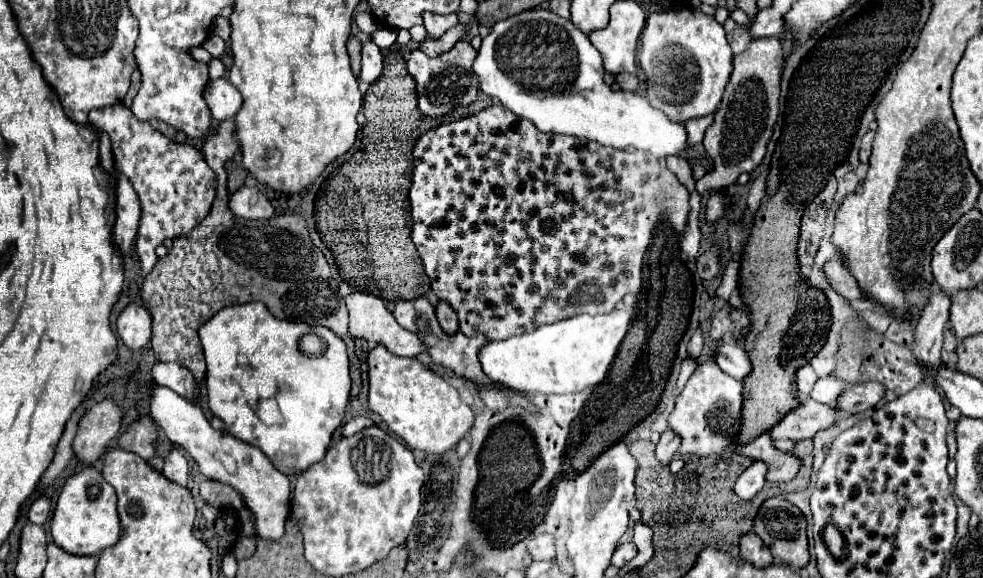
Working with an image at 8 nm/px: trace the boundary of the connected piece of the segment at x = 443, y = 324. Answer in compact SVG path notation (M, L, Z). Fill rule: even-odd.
M440 302L440 304L436 306L436 318L438 318L438 322L440 322L440 328L442 328L446 334L452 336L452 332L458 330L458 318L456 318L454 310L450 308L450 304Z

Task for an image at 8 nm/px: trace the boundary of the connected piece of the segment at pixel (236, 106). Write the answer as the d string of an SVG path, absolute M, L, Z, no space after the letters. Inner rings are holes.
M226 78L210 80L204 92L204 98L212 110L214 120L230 120L242 108L242 96Z

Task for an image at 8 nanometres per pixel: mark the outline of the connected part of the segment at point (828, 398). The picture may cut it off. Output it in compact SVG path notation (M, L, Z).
M830 374L830 376L822 376L816 384L814 384L814 390L812 390L812 398L816 402L822 402L822 404L828 404L828 406L834 406L838 402L838 396L844 392L844 388L848 386L846 380Z

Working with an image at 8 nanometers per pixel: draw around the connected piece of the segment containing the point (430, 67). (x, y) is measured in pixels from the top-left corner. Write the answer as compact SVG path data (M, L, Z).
M460 40L450 52L440 54L436 58L430 58L420 50L412 50L408 60L408 72L416 80L418 108L426 116L444 116L458 106L472 104L478 92L478 76L472 70L474 60L476 60L476 52L466 40Z

